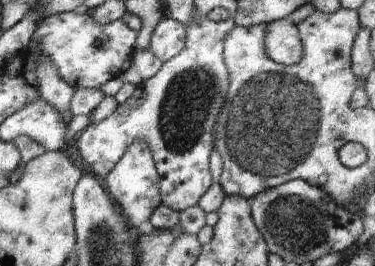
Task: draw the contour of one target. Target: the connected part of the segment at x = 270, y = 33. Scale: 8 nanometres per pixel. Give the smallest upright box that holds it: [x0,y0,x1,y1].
[264,19,304,66]

